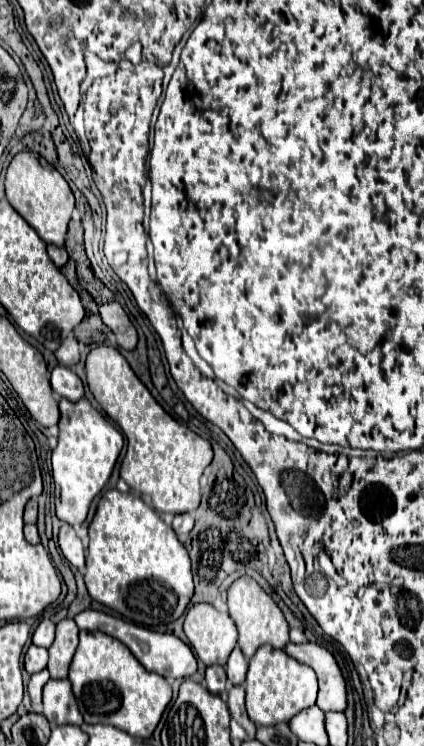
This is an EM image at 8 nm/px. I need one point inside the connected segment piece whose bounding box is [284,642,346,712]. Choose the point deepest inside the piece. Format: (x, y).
(332, 697)

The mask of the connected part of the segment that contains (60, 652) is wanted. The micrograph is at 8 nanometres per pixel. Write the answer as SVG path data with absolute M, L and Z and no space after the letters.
M64 618L56 624L56 640L48 648L50 660L48 660L48 672L52 678L66 678L68 666L72 662L72 656L78 646L78 626L74 620Z

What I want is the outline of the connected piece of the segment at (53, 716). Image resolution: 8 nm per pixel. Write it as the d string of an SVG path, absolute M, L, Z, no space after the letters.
M48 680L44 686L44 716L52 726L56 724L82 724L70 680Z

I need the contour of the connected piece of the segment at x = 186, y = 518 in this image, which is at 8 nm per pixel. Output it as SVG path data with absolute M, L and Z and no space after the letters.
M178 514L178 516L174 516L172 528L174 528L174 532L178 534L178 538L182 540L182 538L186 538L186 536L190 534L190 530L192 530L194 524L195 521L194 518L192 518L192 514Z

